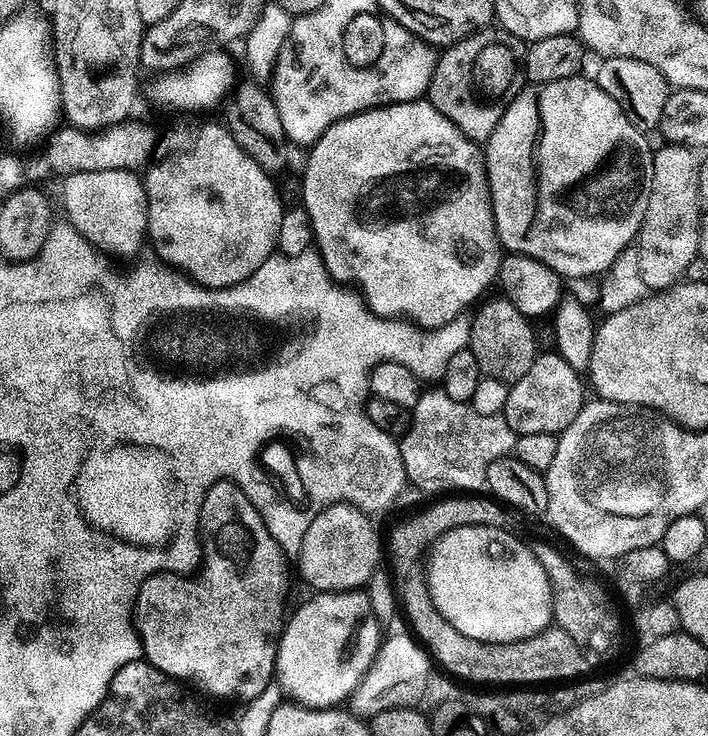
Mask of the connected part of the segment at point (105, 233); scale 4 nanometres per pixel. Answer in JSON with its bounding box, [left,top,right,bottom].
[63,171,148,258]

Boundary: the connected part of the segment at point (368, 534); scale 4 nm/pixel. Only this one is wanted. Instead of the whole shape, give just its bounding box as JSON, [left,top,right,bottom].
[300,504,382,592]

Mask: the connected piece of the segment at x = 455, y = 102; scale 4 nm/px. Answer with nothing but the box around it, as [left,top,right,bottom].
[426,26,526,142]

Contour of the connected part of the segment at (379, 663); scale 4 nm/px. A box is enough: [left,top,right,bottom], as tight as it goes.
[346,631,434,718]

